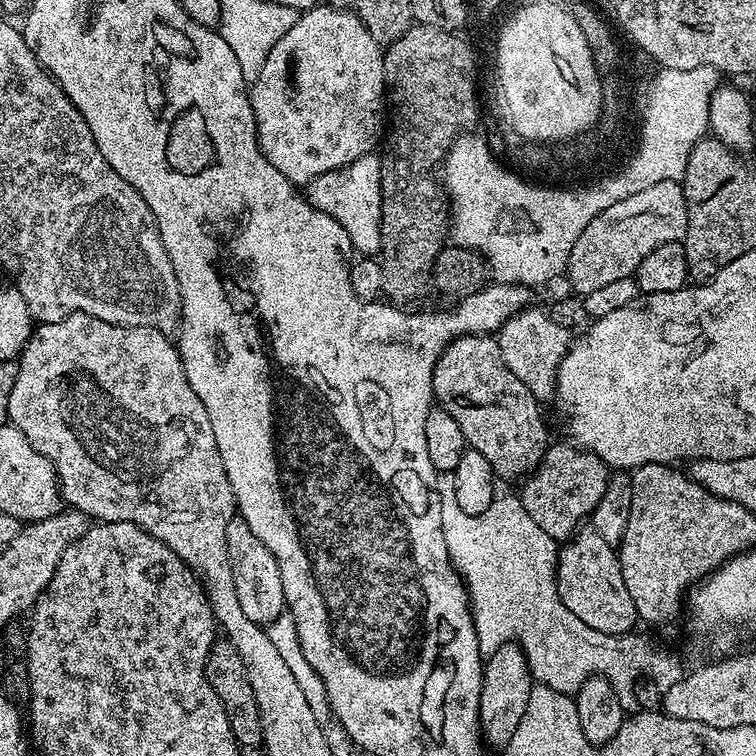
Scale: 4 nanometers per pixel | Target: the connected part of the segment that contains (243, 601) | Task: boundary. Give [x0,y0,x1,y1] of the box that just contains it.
[226,514,286,626]

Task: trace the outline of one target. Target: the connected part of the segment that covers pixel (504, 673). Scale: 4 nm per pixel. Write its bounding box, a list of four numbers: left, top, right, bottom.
[480,642,534,750]

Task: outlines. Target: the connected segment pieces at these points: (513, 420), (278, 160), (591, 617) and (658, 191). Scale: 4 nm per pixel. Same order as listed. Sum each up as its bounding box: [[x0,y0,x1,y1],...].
[[432,335,550,481],[250,2,386,186],[556,530,638,636],[566,180,687,298]]

